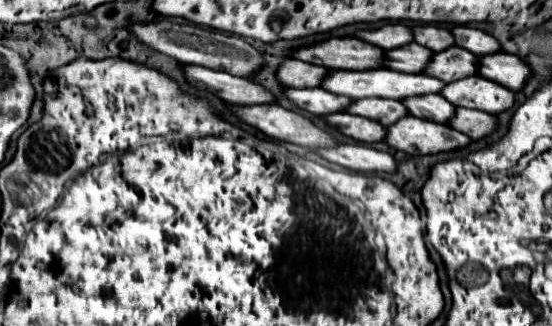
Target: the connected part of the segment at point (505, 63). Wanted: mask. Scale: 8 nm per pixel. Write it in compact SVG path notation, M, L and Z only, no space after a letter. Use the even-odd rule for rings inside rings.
M510 53L480 57L478 73L512 91L522 91L524 85L532 79L532 69L518 55L510 55Z

